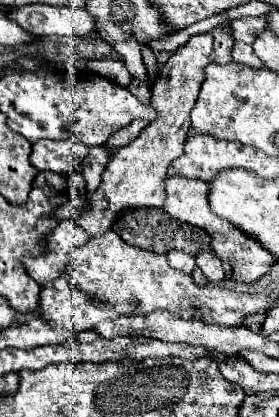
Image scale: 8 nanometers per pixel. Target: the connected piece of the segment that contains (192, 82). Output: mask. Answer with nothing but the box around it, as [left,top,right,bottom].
[76,22,234,236]

